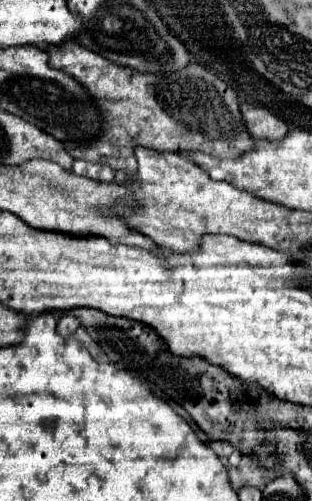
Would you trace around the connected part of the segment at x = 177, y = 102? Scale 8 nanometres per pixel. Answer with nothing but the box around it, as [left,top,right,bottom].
[47,40,253,176]

